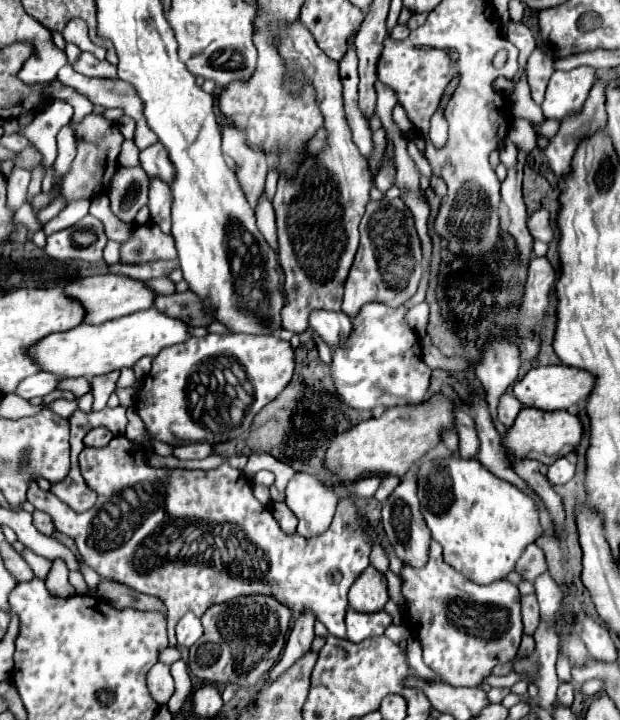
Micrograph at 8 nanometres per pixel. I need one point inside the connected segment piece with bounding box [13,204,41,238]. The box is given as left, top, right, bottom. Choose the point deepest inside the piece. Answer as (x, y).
(24, 214)

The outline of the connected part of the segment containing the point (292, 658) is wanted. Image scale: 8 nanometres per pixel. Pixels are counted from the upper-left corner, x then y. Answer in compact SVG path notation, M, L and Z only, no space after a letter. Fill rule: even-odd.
M303 612L303 616L295 622L295 626L293 626L293 630L289 634L289 640L285 644L285 650L283 650L279 662L269 670L265 686L269 686L271 682L275 682L281 674L285 674L297 660L301 660L307 654L307 650L311 648L313 638L315 638L313 624L315 624L313 614Z

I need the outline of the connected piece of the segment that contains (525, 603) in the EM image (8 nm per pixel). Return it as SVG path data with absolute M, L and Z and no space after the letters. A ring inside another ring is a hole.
M535 594L521 598L521 614L523 614L525 634L533 634L535 628L539 626L539 604L537 604Z

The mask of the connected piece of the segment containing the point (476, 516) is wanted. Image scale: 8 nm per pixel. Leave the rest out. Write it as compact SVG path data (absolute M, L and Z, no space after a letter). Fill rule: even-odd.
M461 456L437 458L421 464L419 468L419 502L421 514L431 530L433 540L443 546L443 558L455 570L463 572L467 578L479 584L491 584L495 580L505 578L525 550L527 544L535 542L539 536L539 512L535 510L535 500L523 494L519 488L503 482L495 474L491 474L479 460L465 460Z

